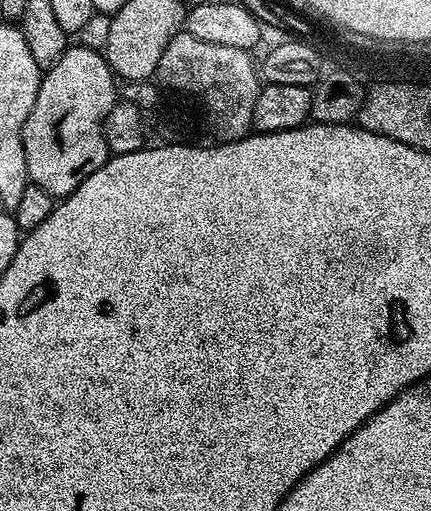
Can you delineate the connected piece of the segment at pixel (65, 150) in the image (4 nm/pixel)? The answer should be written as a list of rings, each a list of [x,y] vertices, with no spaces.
[[[81,45],[69,46],[67,51],[58,57],[53,67],[43,72],[30,117],[26,117],[24,126],[24,152],[28,166],[28,178],[35,186],[46,189],[53,197],[63,197],[74,193],[90,173],[94,173],[110,158],[110,152],[104,136],[104,118],[118,101],[114,72],[108,60],[100,51]]]

